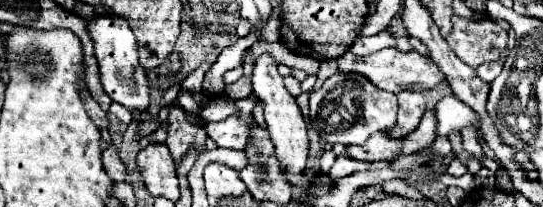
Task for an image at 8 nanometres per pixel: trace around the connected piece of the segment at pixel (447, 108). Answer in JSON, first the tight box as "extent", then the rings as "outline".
{"extent":[435,95,479,135],"outline":[[[455,95],[443,97],[435,107],[435,115],[439,121],[439,127],[437,127],[439,135],[449,135],[449,131],[453,129],[461,131],[467,125],[479,127],[479,119],[475,119],[475,113],[469,107],[465,107],[465,103],[459,103]]]}

